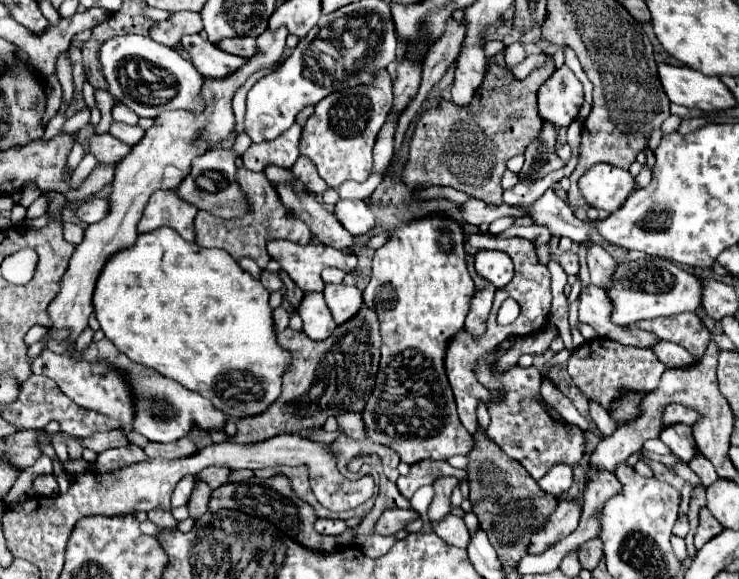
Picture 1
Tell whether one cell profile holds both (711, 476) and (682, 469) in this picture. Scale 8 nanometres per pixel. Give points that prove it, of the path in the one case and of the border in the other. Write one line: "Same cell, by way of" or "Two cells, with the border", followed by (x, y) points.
Two cells, with the border (689, 464), (689, 467), (697, 474), (697, 477), (699, 477), (700, 484)

